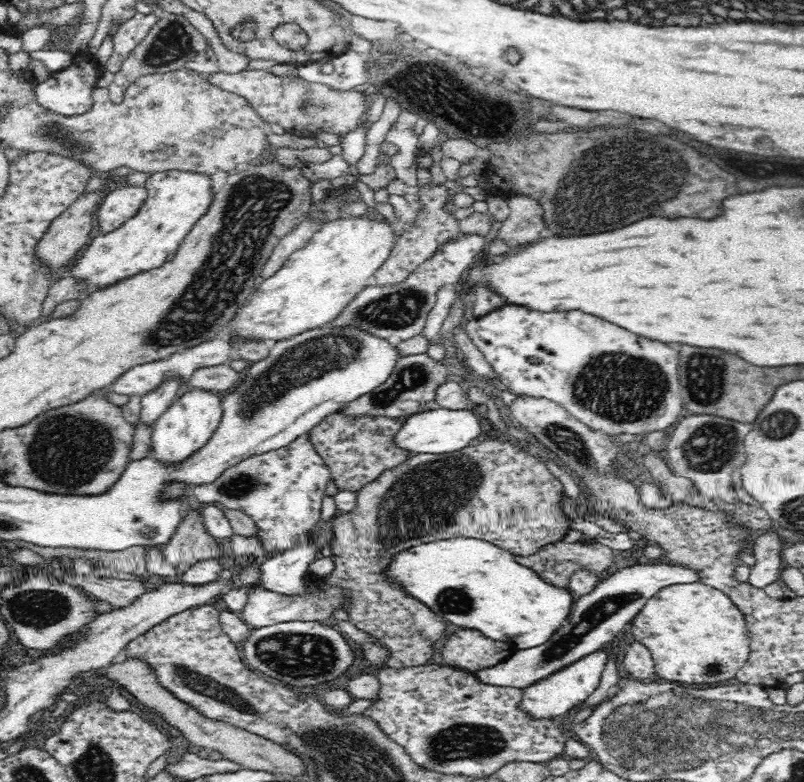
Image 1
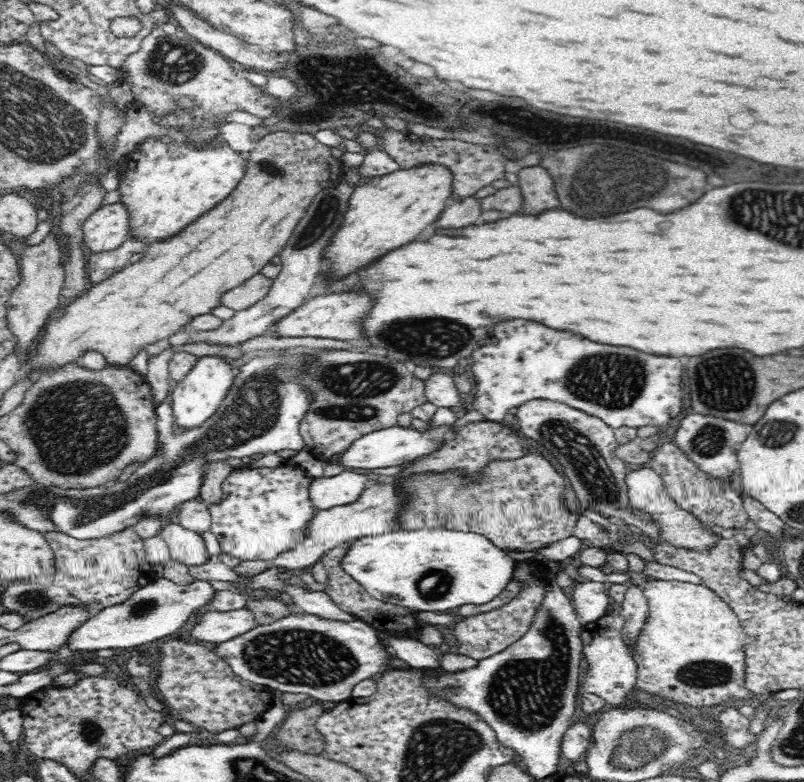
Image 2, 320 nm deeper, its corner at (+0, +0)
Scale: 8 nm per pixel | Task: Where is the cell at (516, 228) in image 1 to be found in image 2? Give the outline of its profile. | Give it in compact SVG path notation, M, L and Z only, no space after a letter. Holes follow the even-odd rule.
M536 165L516 168L516 172L522 200L520 214L540 216L546 210L554 210L560 206L552 186L552 177L547 170Z

